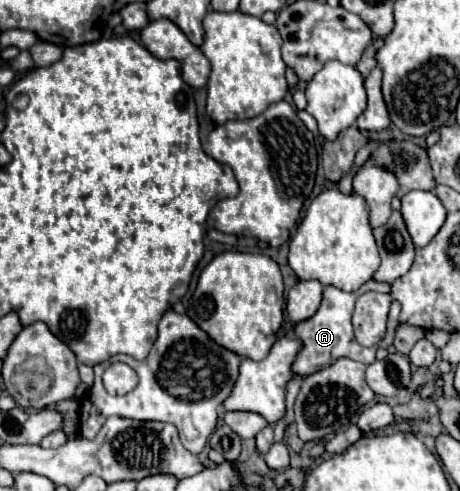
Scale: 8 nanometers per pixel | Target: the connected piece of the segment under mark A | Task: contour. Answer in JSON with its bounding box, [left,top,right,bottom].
[291,281,399,375]

